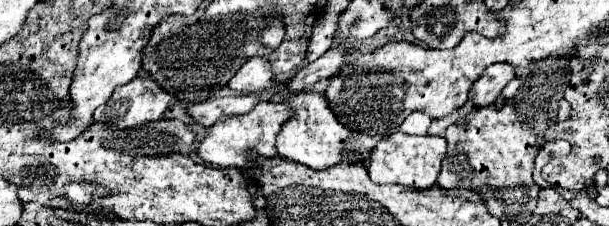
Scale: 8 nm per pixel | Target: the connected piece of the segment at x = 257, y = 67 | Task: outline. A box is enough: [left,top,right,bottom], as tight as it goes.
[228,57,272,93]

